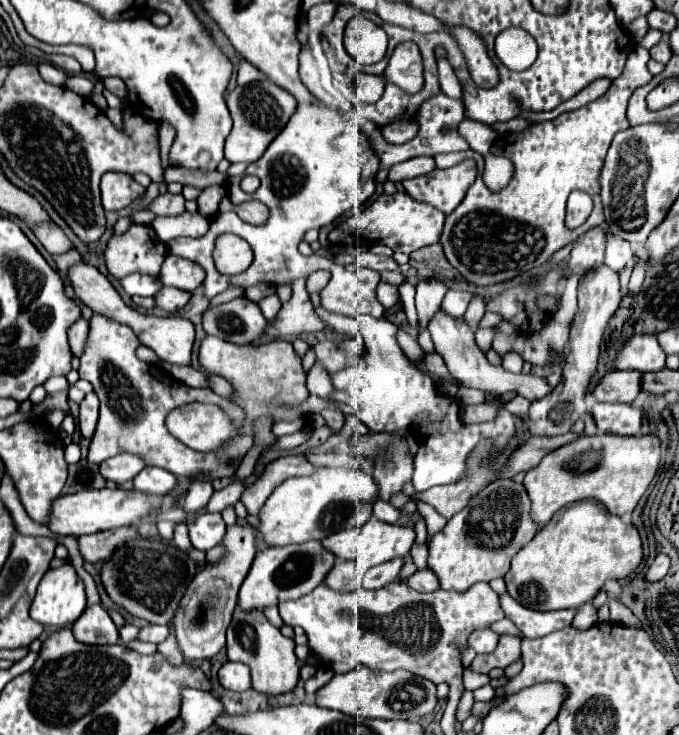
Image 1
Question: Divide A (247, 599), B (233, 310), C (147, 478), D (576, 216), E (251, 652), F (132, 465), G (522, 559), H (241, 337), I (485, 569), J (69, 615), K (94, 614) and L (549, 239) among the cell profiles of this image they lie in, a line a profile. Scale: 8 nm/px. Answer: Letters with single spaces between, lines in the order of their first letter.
A
B H
C
D
E
F
G
I
J
K
L

